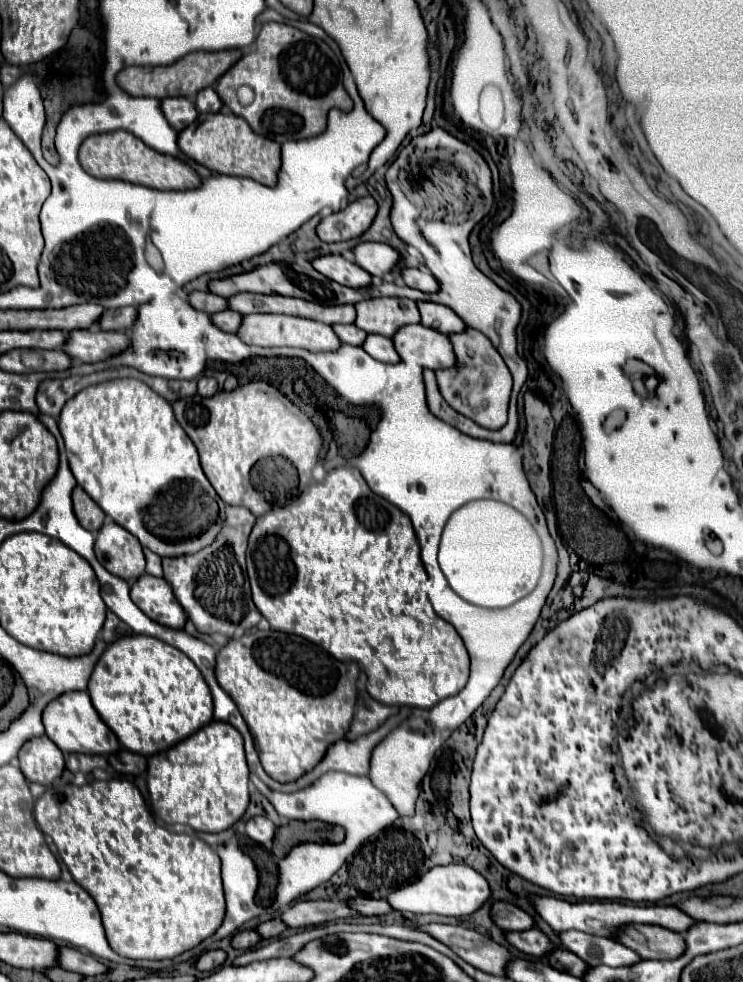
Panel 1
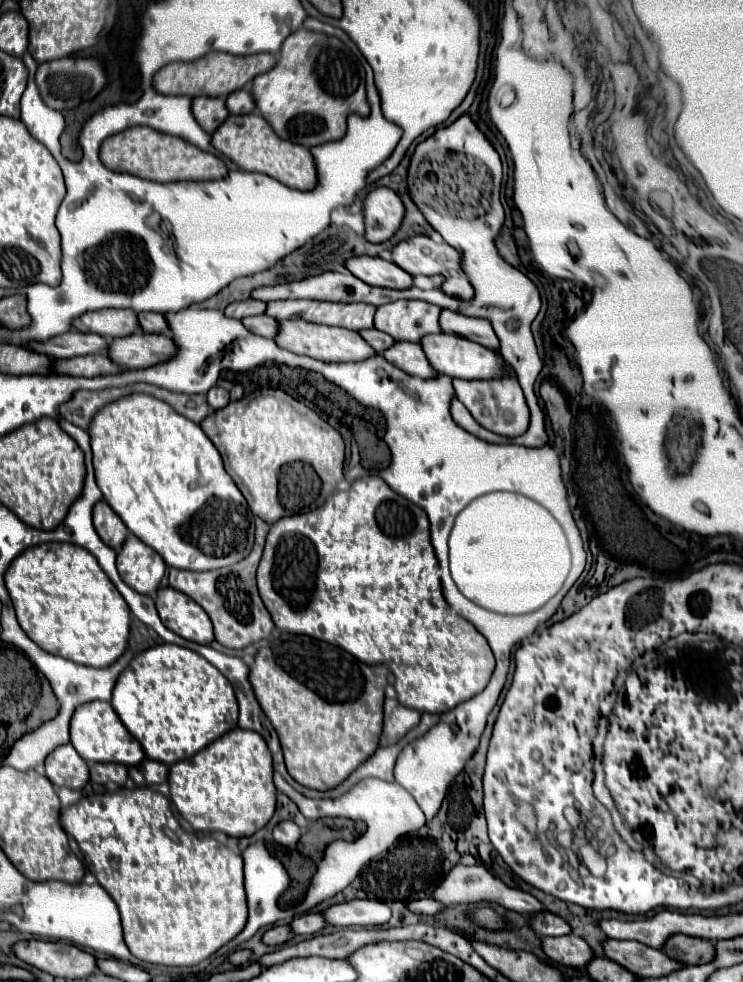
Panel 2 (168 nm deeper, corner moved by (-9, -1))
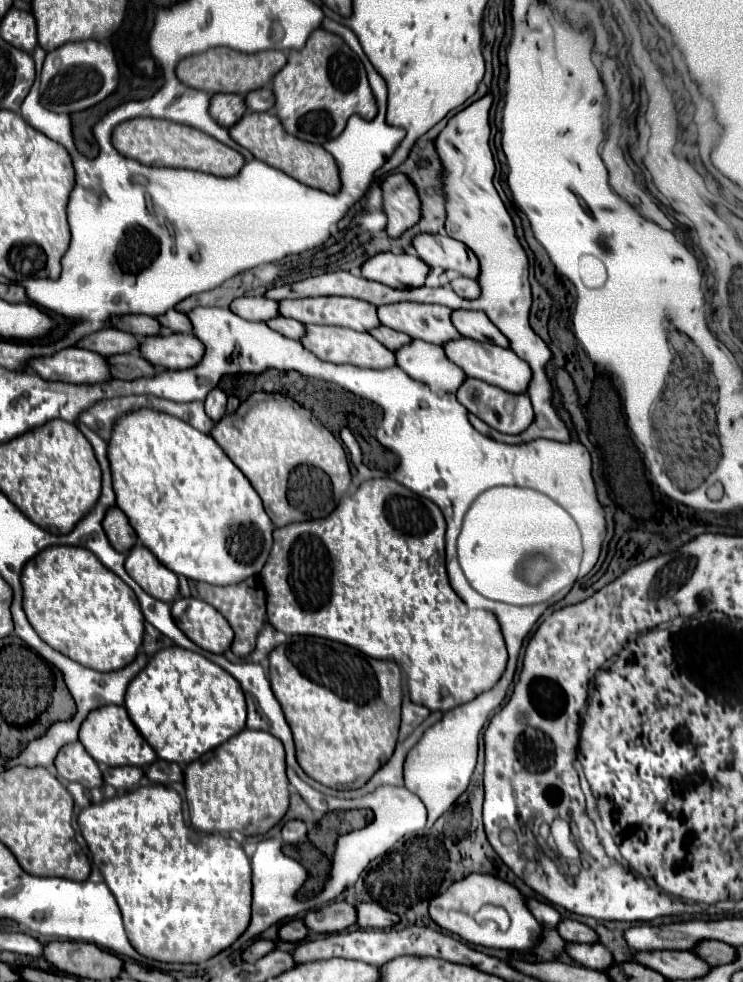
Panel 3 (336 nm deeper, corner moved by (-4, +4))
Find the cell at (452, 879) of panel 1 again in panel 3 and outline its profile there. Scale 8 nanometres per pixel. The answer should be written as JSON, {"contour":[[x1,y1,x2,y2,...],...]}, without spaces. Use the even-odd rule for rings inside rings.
{"contour":[[528,898,526,904,528,904,528,910,534,914,534,918,538,920,538,924,542,924,544,928,556,928,556,924,562,920,562,916,552,904,540,902,536,898]]}

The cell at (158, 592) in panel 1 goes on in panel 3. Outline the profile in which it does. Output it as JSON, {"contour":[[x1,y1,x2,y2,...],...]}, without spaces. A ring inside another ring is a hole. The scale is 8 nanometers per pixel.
{"contour":[[178,598,170,604,176,626,200,648,222,654,230,648,234,632,218,610,198,598]]}

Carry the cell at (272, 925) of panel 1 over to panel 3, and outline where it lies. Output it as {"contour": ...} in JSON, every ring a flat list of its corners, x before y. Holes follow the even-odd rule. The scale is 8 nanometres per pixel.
{"contour":[[332,902,318,910,310,910,304,916,304,924,310,932,320,932,320,934,340,932,356,924,356,912,354,912,354,906,346,902]]}

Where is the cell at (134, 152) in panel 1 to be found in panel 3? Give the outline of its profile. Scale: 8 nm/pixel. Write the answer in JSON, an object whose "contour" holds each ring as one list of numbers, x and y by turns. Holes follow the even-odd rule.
{"contour":[[132,118,118,124,112,132,112,146,122,156,132,158,144,166,156,166,156,168,160,166,190,168,190,170,228,178,228,176,234,176,244,166,244,158,236,150,220,144,208,134,190,126,182,126,176,122,158,120,158,118]]}

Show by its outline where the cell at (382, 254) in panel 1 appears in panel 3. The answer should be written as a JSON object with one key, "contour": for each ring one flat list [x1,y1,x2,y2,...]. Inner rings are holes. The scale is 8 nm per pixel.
{"contour":[[418,234,414,236,412,246,418,258,430,268,454,270,466,278,478,278,480,270,474,252,450,236]]}

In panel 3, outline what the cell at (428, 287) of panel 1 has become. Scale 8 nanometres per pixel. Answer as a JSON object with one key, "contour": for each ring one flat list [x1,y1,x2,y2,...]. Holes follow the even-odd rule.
{"contour":[[458,276,450,282,450,288,462,296,462,298,478,298,480,296,480,286,476,280,472,278,464,278,464,276]]}

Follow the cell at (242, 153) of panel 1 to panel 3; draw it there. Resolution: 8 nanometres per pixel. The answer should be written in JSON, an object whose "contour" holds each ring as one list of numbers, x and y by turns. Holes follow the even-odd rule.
{"contour":[[272,110,268,112,246,112,246,116,242,116,234,128,230,126,230,138,234,142,238,142,240,146,244,146,246,150,252,152,252,156,256,160,266,162,268,166,274,166,278,170,282,170,284,174,292,176,294,180,310,186,310,188,318,188,322,192,338,192,340,188,340,178,338,178,338,168,334,158,318,144,310,144,304,140,298,140,294,136,290,136,280,120,276,118,276,114]]}

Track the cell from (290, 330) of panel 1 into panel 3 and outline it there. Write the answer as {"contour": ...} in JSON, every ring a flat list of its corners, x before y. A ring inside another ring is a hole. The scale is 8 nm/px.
{"contour":[[306,324,306,332,300,338,300,344,314,352,318,358,334,362,334,364,354,364,360,368,390,368,394,366,394,352,384,348,382,344,378,344,378,340,374,340,368,332,354,332,348,328,340,328,340,326,318,326,318,324]]}

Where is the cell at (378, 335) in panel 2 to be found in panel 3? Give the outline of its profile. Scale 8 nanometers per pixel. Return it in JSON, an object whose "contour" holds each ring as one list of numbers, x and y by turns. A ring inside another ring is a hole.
{"contour":[[378,326,374,330,370,330,370,336,374,336,380,344,384,344,388,350,398,350,400,346,408,344,412,338,402,334,402,332,396,332,392,328,386,328,386,326]]}

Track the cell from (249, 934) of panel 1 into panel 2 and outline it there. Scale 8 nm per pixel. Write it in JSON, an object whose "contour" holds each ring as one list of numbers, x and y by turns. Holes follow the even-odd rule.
{"contour":[[279,925,279,927,271,927,265,935,263,935,263,943,265,945,283,945,287,941,291,941,295,937,293,929,289,925]]}

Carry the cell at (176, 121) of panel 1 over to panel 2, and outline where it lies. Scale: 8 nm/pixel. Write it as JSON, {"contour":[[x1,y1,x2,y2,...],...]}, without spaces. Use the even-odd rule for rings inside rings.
{"contour":[[197,97,193,99,193,115,197,123,207,131,213,133,229,115,225,107,225,97]]}

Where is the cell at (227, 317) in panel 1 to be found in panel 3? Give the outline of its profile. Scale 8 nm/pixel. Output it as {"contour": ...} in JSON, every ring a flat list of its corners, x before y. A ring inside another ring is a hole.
{"contour":[[276,316,276,318,270,318,266,320,266,326,280,332,282,336,288,336,292,340,298,340,304,332,304,324,298,322,298,320,292,320,292,318,284,318,284,316]]}

